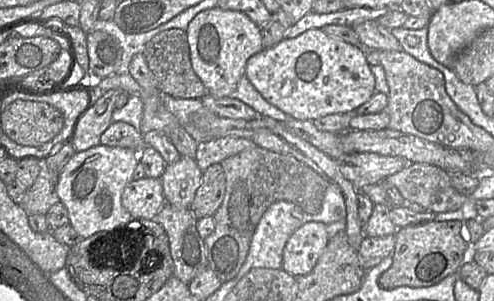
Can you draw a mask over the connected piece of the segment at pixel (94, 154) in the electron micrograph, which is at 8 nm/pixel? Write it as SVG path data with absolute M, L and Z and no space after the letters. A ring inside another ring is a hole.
M98 145L96 147L93 147L91 149L88 149L83 152L77 152L72 159L68 162L65 169L63 170L62 174L59 177L59 183L58 183L58 196L61 200L61 202L65 205L65 207L68 210L69 218L71 225L74 227L74 229L85 239L89 238L92 235L98 233L98 232L106 232L109 230L112 230L117 227L121 227L126 225L126 230L130 230L132 227L129 227L128 224L134 219L132 215L124 208L122 204L122 193L125 189L125 187L133 181L133 173L135 171L135 168L137 167L139 163L139 154L131 149L128 148L122 148L122 147L108 147L103 145Z

